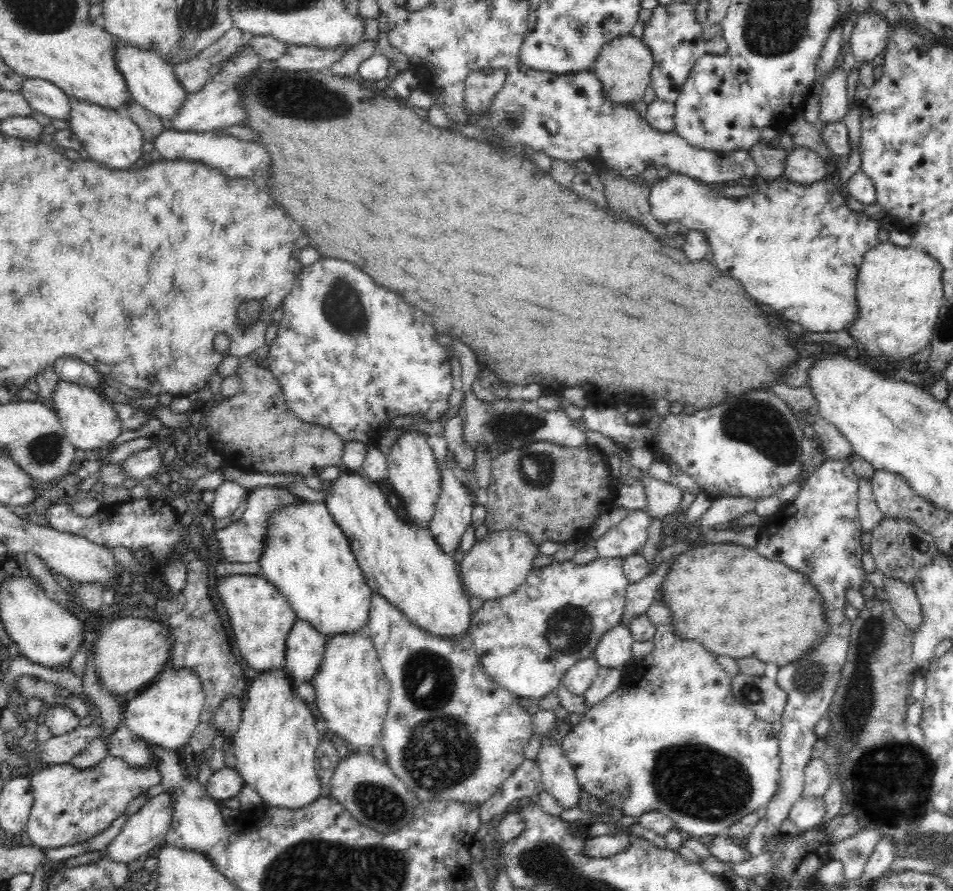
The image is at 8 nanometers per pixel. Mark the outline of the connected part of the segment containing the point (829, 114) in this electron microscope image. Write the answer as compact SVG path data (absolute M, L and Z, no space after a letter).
M841 65L834 66L822 83L818 127L826 124L826 122L842 121L849 111L846 103L848 70L845 70Z

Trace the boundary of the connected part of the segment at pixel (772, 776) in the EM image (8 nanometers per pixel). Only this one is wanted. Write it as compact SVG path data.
M654 600L649 606L646 616L656 627L653 638L654 650L644 660L633 662L634 664L629 667L629 675L626 676L626 680L623 680L619 688L599 702L598 706L587 710L577 726L565 728L559 737L560 746L564 756L574 769L578 785L590 796L596 797L602 805L612 806L626 816L638 817L646 812L658 811L670 817L675 829L685 837L707 840L718 834L726 833L726 830L743 816L770 806L770 802L780 786L779 737L772 728L772 724L760 721L756 718L756 714L736 700L732 691L732 680L722 669L714 654L704 650L704 646L700 646L698 642L680 639L678 635L674 634L672 623L670 623L672 622L670 609L662 601Z

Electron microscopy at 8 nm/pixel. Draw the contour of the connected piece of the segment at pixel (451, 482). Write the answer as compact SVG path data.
M447 457L437 465L441 474L441 493L429 520L429 529L440 551L454 557L462 535L471 524L473 503L468 488L454 476L454 462Z

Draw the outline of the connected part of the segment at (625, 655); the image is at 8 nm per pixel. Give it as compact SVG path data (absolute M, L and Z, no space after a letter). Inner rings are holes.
M616 625L605 632L593 651L594 661L599 668L625 668L632 662L631 646L634 639L630 629L624 625Z

